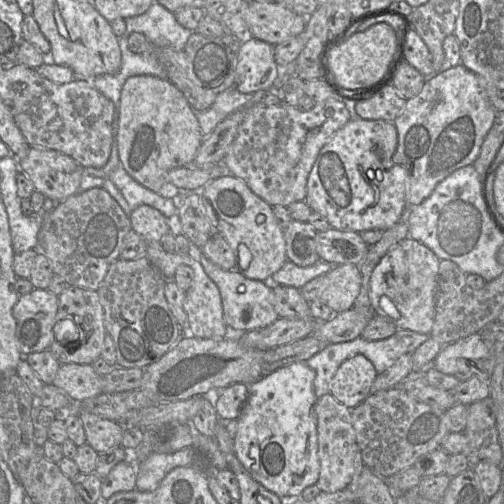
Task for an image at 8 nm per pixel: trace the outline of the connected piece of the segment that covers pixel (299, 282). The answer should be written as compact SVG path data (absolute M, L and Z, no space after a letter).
M287 260L283 267L272 275L270 283L301 289L316 277L325 275L334 266L332 263L319 261L312 266L301 267Z

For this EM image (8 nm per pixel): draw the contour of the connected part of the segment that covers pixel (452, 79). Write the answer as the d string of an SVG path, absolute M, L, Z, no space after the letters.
M446 65L443 70L427 77L421 92L406 101L405 108L393 122L398 134L393 160L407 171L407 207L422 203L441 181L457 169L473 165L487 134L495 123L497 112L493 102L498 92L493 85L463 65Z

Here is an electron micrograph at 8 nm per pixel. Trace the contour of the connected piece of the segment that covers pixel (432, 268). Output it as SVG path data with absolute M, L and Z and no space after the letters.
M406 238L379 261L370 277L370 304L376 315L392 321L398 330L422 334L432 331L440 259L427 246Z

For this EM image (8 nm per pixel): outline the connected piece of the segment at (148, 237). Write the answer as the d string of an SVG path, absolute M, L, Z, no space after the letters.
M140 205L129 215L132 231L140 235L148 243L160 242L161 238L170 232L169 218L157 209Z

